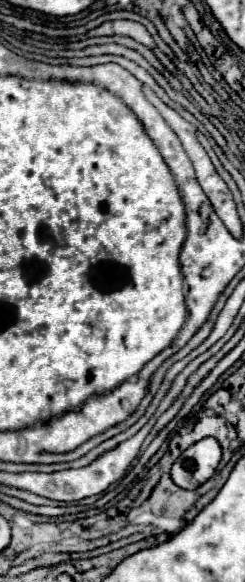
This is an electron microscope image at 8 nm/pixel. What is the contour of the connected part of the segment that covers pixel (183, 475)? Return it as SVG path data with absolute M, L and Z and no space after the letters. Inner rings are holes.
M206 437L192 447L188 447L172 465L170 477L182 489L198 489L204 481L208 481L216 465L220 463L222 451L216 439Z

